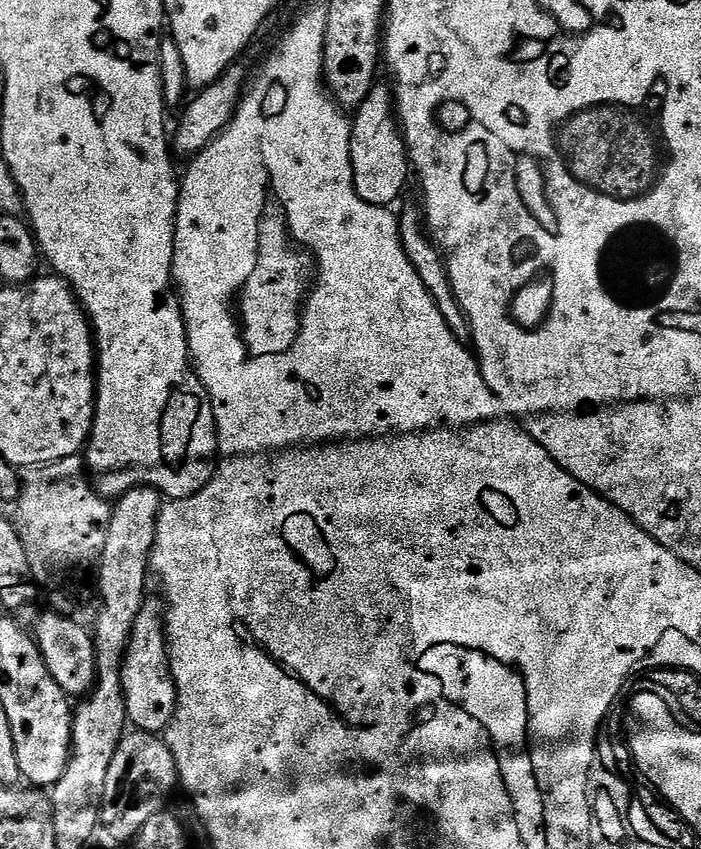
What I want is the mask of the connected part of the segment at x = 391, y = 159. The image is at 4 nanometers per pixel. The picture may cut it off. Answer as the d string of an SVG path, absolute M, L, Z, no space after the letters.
M383 82L377 83L370 94L355 109L356 116L351 117L352 141L350 158L354 170L356 192L366 202L381 206L392 203L404 192L410 180L408 148L404 145L404 133L401 132L398 117L394 111L394 96Z

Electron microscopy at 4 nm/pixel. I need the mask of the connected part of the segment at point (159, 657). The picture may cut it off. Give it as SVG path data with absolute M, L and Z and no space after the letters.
M149 599L134 622L132 637L124 655L122 684L129 725L142 732L160 734L167 729L176 712L176 683L168 661L166 608L157 600Z

